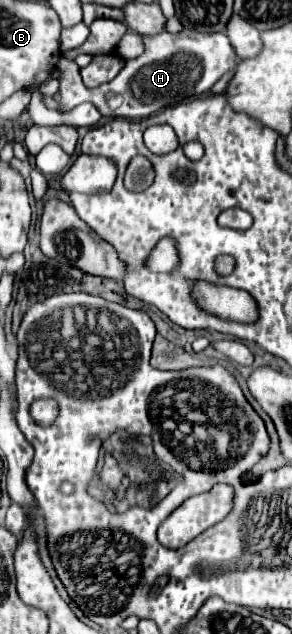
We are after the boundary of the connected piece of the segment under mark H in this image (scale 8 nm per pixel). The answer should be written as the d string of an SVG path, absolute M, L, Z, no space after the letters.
M161 32L157 36L145 36L145 52L139 58L129 60L111 82L87 88L81 82L79 66L69 58L59 56L59 112L69 112L83 102L91 102L109 118L147 118L167 106L207 94L225 72L237 66L235 58L237 54L225 34L193 36L193 32Z

